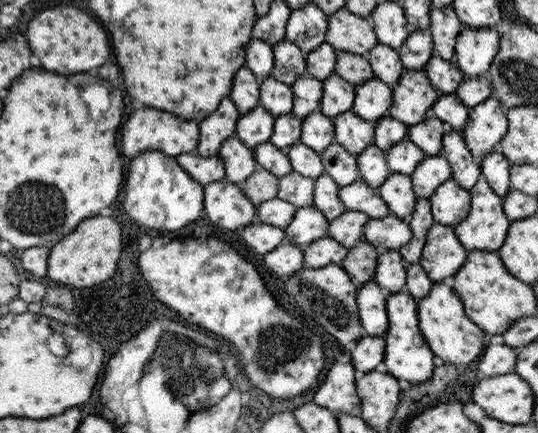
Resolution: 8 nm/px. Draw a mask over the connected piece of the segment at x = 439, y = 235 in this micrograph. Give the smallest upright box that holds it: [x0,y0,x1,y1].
[419,223,466,282]

